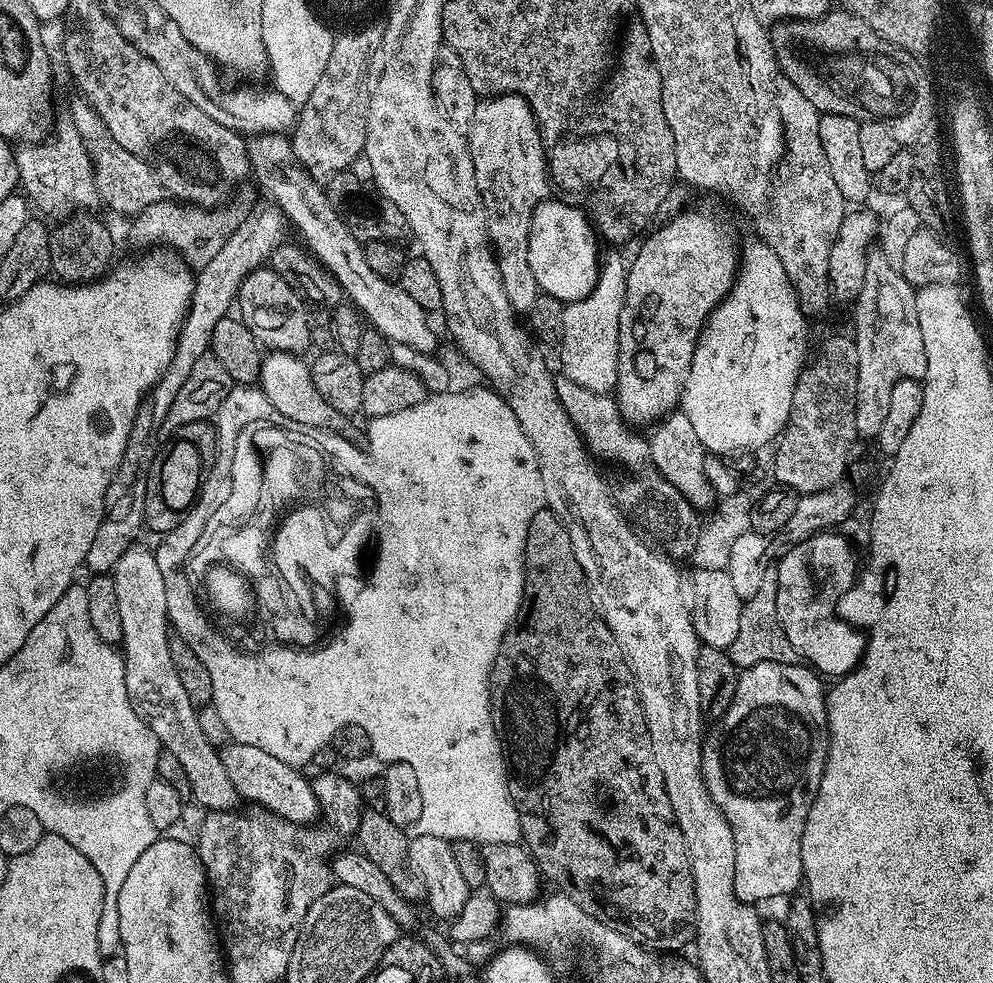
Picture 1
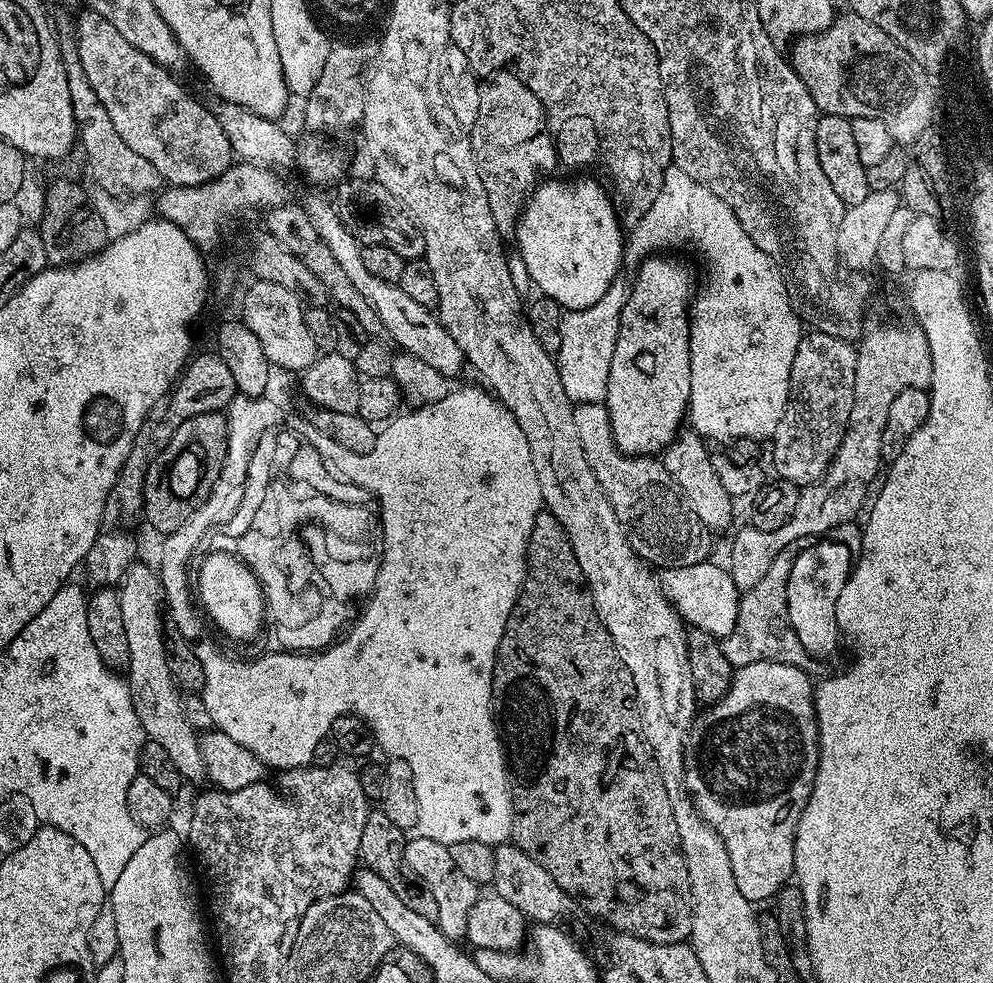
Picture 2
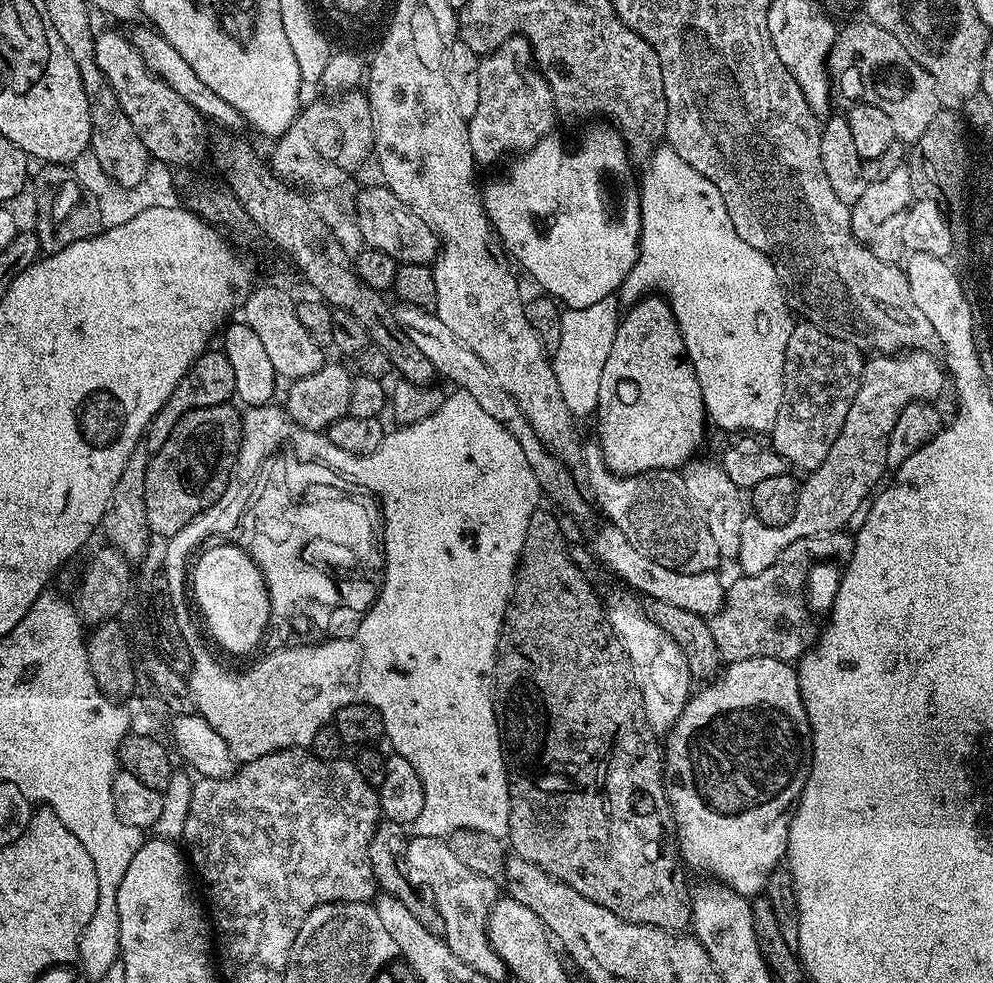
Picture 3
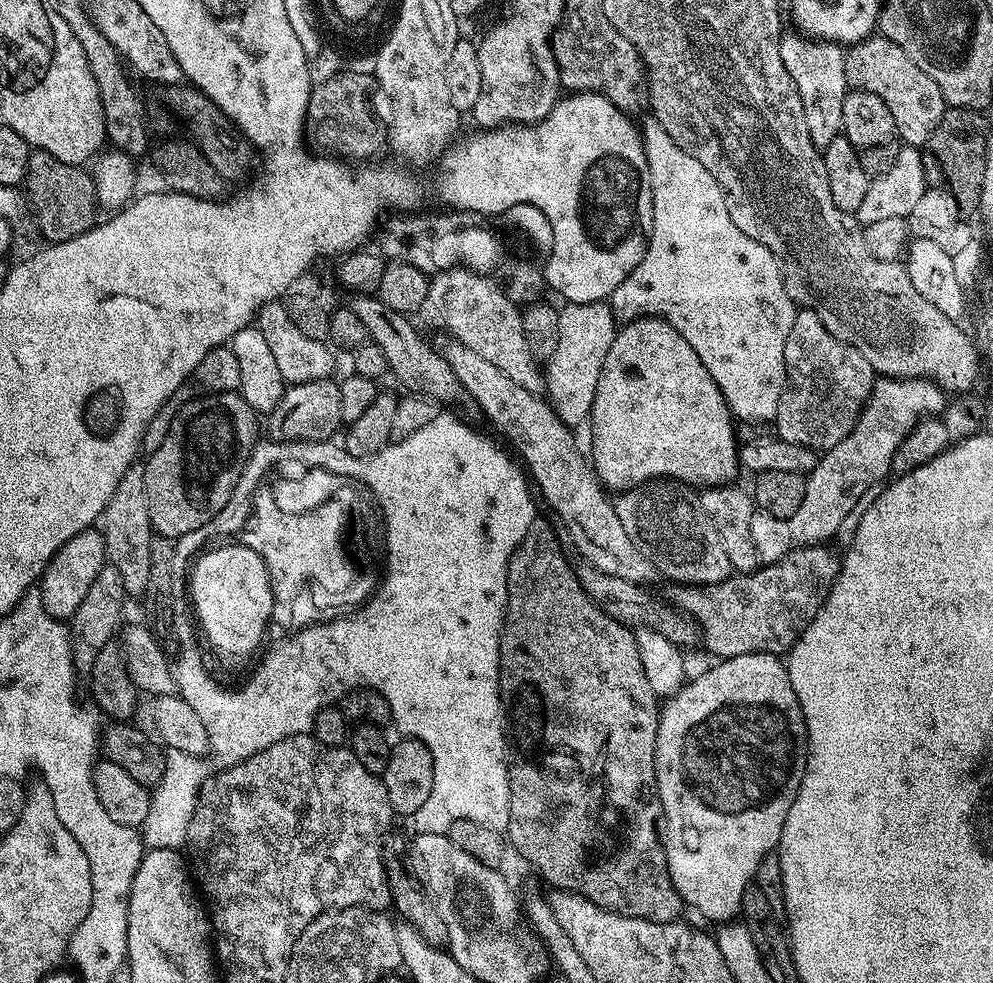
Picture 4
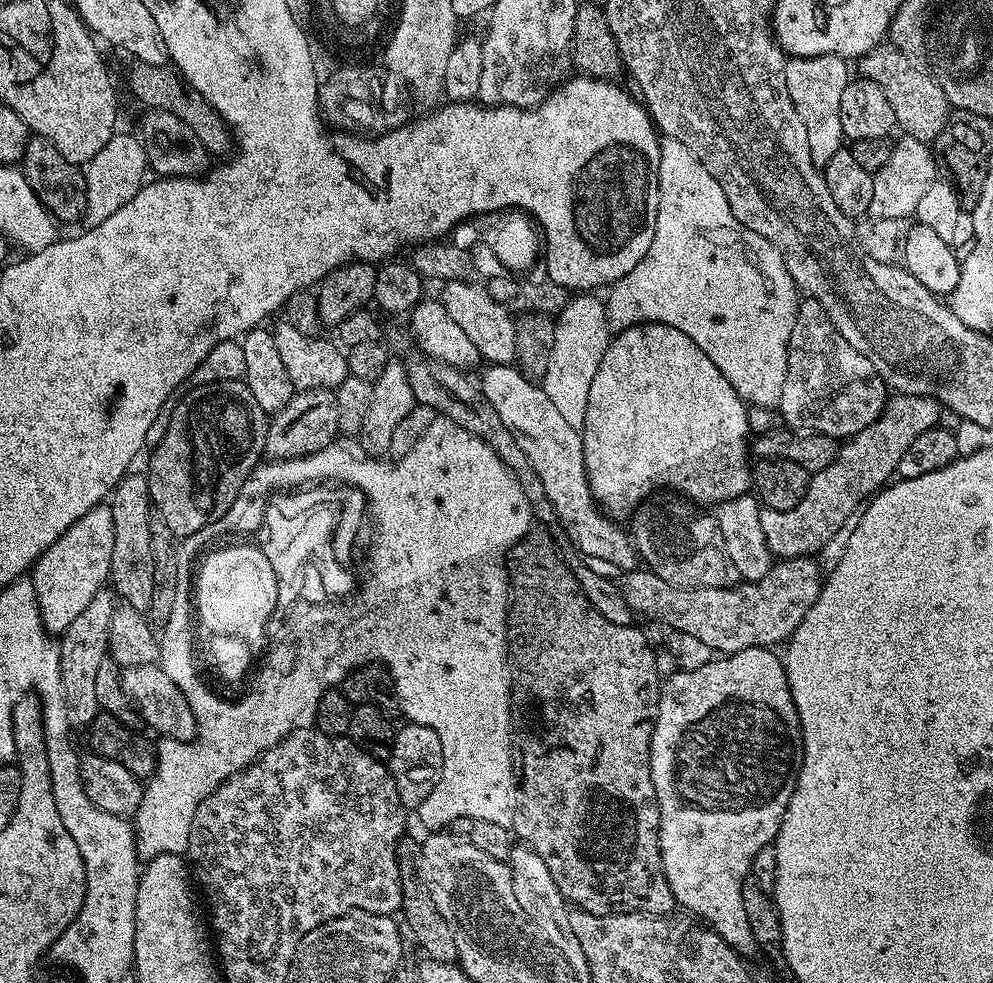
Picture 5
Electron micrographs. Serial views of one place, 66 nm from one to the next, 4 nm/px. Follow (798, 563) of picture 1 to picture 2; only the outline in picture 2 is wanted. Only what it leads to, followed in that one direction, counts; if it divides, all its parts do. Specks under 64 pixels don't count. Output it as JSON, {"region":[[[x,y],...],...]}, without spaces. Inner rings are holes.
{"region":[[[820,538],[809,544],[812,544],[809,548],[801,547],[790,568],[789,609],[796,624],[794,634],[798,634],[798,642],[802,642],[809,657],[828,660],[839,650],[840,640],[842,644],[842,633],[836,625],[836,607],[838,594],[842,594],[842,586],[846,586],[852,573],[854,557],[835,538]]]}

